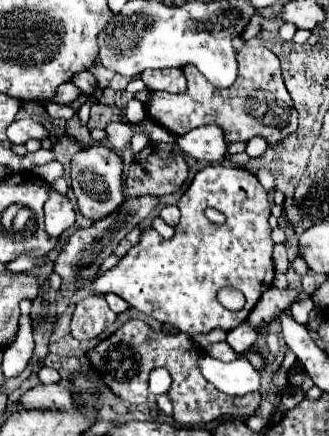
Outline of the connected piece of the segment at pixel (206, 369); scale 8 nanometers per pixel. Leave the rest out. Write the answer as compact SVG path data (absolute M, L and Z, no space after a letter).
M210 355L202 357L202 375L222 393L232 397L242 397L256 393L260 389L260 373L244 357L238 357L230 363L218 361Z

